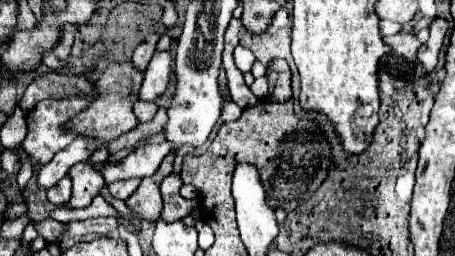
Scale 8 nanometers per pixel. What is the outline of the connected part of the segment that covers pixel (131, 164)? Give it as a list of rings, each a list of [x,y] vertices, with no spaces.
[[[169,141],[161,143],[161,145],[139,145],[129,157],[121,159],[121,161],[107,161],[101,169],[101,175],[105,177],[105,183],[113,183],[119,179],[131,179],[131,177],[149,177],[153,175],[163,157],[171,151],[173,145],[169,145]]]

